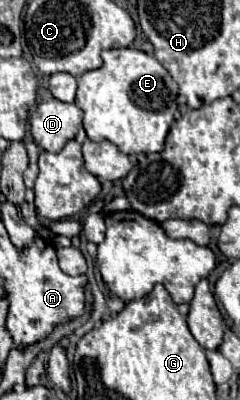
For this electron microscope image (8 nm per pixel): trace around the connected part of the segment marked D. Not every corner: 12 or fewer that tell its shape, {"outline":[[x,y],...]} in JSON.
{"outline":[[58,99],[30,115],[38,145],[58,153],[82,125],[82,109]]}

